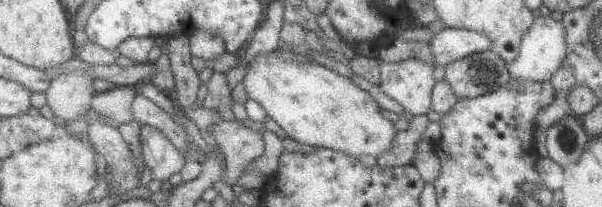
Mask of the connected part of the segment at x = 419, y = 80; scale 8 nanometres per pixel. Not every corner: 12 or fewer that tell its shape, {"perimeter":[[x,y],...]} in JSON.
{"perimeter":[[380,61],[382,92],[411,115],[433,110],[435,64]]}

